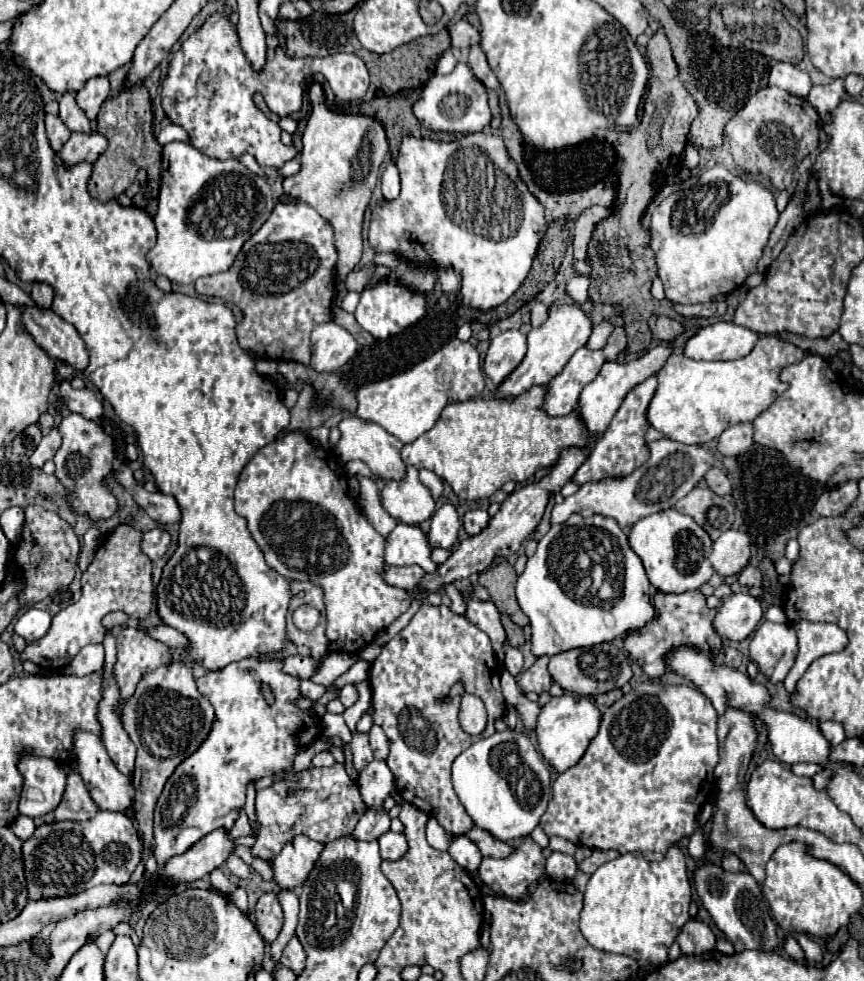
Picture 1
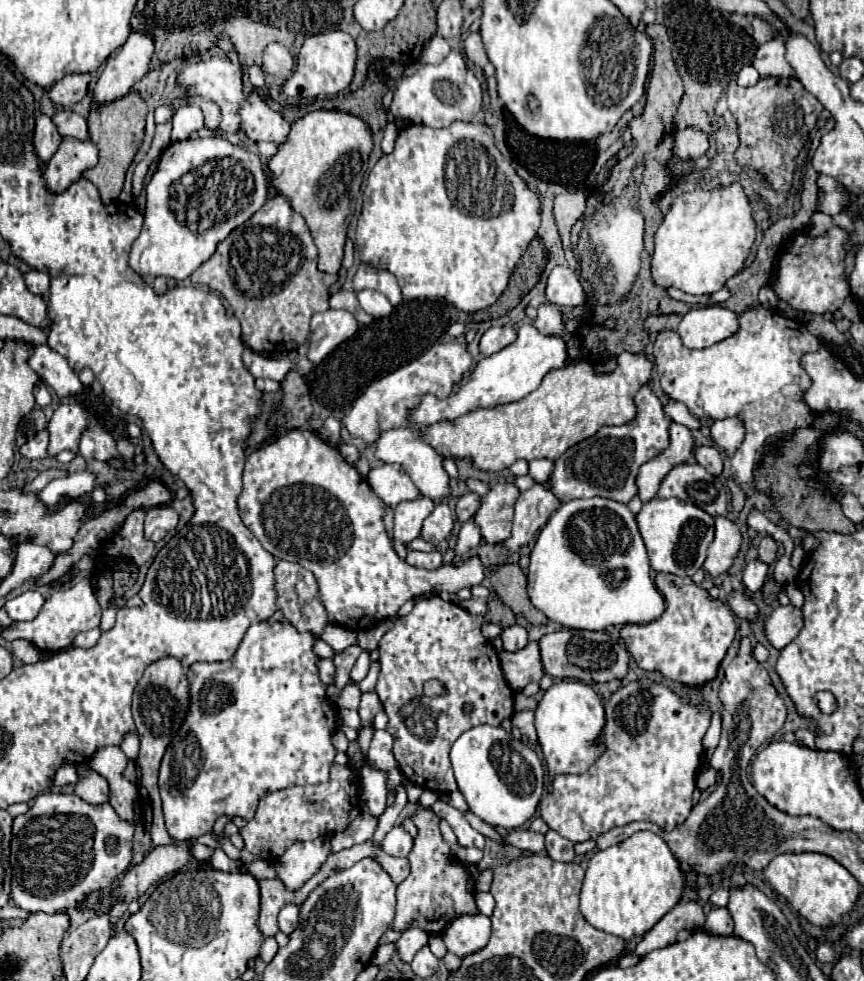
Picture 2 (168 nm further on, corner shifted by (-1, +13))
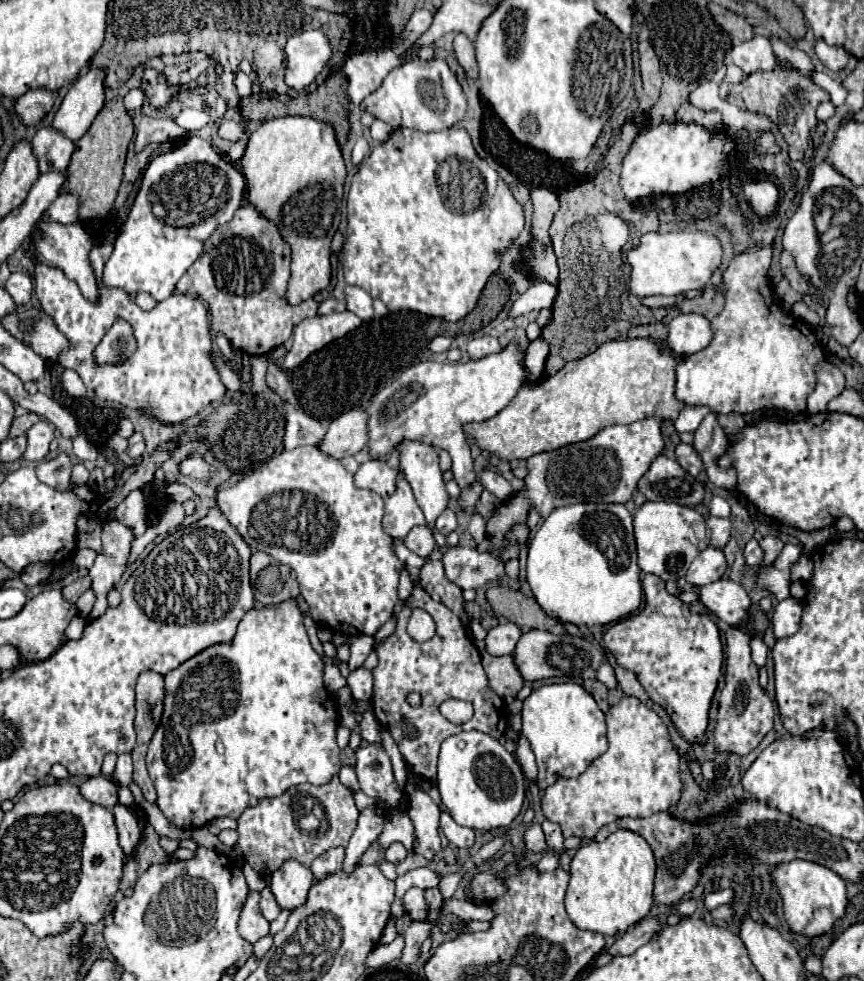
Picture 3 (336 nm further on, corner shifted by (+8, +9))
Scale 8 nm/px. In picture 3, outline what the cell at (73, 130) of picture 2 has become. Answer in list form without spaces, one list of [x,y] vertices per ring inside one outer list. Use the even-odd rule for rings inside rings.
[[[53,127],[37,129],[35,137],[31,139],[31,147],[39,163],[39,173],[47,173],[47,171],[63,173],[75,149],[73,141],[57,133]]]

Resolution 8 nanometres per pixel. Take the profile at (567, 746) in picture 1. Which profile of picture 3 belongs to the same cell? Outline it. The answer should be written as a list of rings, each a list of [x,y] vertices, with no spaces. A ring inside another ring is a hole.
[[[551,683],[533,689],[523,701],[521,719],[523,735],[527,737],[539,767],[539,789],[553,785],[557,779],[555,773],[567,779],[579,777],[591,765],[591,761],[595,761],[607,749],[605,715],[597,707],[591,693],[577,683]]]

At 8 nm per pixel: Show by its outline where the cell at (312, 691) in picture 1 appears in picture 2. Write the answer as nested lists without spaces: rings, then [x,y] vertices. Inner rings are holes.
[[[320,659],[318,673],[320,673],[320,681],[324,685],[332,685],[334,683],[334,663],[332,663],[332,659]]]

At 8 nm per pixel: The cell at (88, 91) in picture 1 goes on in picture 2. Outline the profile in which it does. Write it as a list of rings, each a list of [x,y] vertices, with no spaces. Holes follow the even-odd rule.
[[[76,73],[76,75],[66,75],[62,81],[58,81],[56,85],[52,85],[48,89],[50,99],[62,107],[72,107],[74,103],[82,101],[88,93],[88,83],[90,83],[92,75],[90,73]]]

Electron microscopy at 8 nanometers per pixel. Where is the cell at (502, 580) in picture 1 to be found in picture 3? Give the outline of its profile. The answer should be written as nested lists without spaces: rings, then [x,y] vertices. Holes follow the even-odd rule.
[[[499,585],[489,587],[487,603],[491,605],[491,609],[497,615],[515,623],[523,633],[527,633],[531,629],[541,629],[541,631],[549,631],[549,633],[561,633],[561,635],[567,633],[561,621],[543,613],[543,609],[537,605],[537,601],[527,599],[521,591],[511,591],[511,589],[505,589]]]

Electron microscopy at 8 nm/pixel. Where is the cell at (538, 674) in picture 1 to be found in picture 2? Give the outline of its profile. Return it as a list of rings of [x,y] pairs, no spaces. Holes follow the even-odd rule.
[[[532,641],[516,653],[502,651],[500,667],[502,667],[504,679],[508,681],[508,685],[512,685],[512,689],[526,687],[530,681],[540,681],[544,675],[544,667],[542,667],[538,643]]]

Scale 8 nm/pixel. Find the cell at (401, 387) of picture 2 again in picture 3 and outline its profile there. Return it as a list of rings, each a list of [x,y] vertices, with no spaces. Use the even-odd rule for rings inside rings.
[[[351,409],[329,425],[325,437],[317,445],[321,453],[333,459],[355,455],[367,445],[367,413],[363,409]]]

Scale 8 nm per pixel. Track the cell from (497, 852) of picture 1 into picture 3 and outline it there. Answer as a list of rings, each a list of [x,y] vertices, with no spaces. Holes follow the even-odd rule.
[[[533,823],[527,829],[527,833],[525,833],[525,845],[533,853],[545,853],[549,849],[547,841],[545,841],[545,835],[543,835],[543,829],[541,829],[539,823]]]

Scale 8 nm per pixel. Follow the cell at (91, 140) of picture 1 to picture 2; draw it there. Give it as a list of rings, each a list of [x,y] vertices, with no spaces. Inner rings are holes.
[[[64,137],[58,151],[46,165],[46,185],[50,191],[64,191],[82,173],[94,167],[98,161],[98,147],[88,137],[86,141],[78,141],[74,137]]]

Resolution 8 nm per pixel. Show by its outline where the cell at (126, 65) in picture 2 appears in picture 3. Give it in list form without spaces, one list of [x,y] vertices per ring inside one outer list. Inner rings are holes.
[[[87,69],[87,73],[79,75],[75,79],[75,83],[71,85],[71,89],[67,91],[67,95],[63,97],[57,113],[55,113],[55,119],[51,123],[51,127],[55,131],[59,131],[61,135],[69,137],[71,141],[77,141],[81,139],[87,129],[91,127],[93,119],[97,117],[97,113],[101,111],[103,103],[105,103],[105,85],[103,85],[103,79],[105,79],[105,71],[103,69]]]

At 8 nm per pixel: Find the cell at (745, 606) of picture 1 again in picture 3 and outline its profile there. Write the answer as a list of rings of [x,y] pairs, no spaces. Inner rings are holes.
[[[751,539],[745,549],[743,549],[743,555],[745,555],[745,563],[747,567],[759,567],[763,563],[763,549],[759,545],[757,539]]]

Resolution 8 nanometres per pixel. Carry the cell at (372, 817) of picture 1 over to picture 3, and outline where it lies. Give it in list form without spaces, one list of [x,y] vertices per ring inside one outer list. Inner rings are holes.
[[[343,847],[329,849],[329,851],[323,853],[321,857],[317,857],[317,859],[311,863],[311,871],[313,871],[315,879],[321,881],[321,879],[325,879],[327,875],[339,873],[339,871],[341,871],[343,857],[345,857],[345,849],[343,849]]]

